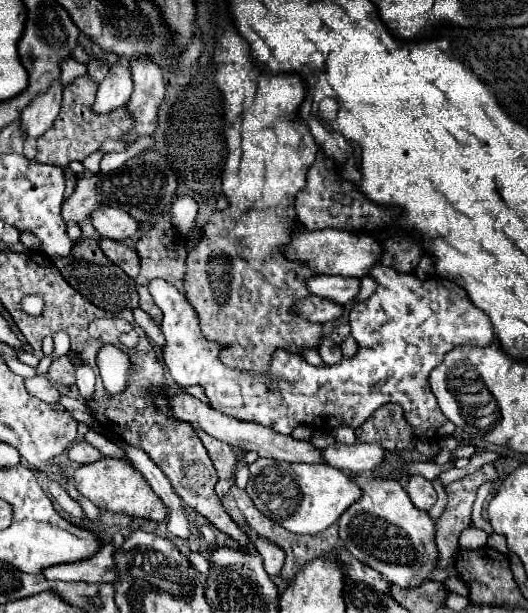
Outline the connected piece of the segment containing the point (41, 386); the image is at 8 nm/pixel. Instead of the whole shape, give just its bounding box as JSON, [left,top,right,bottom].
[25,376,61,402]

